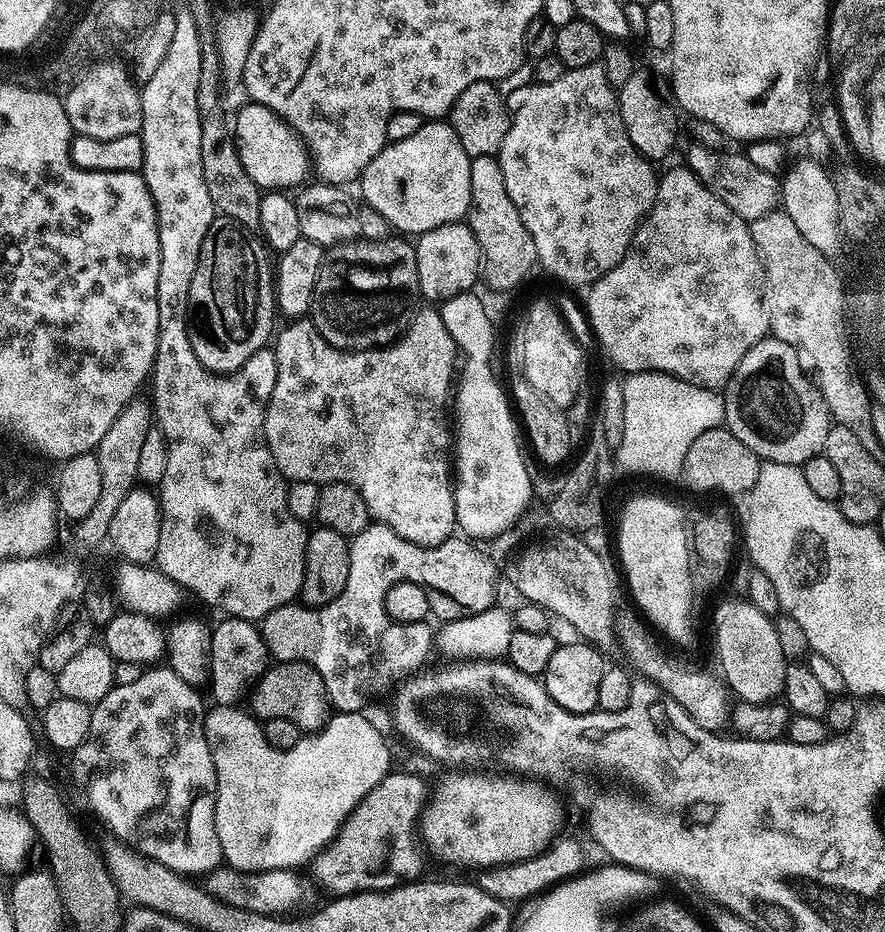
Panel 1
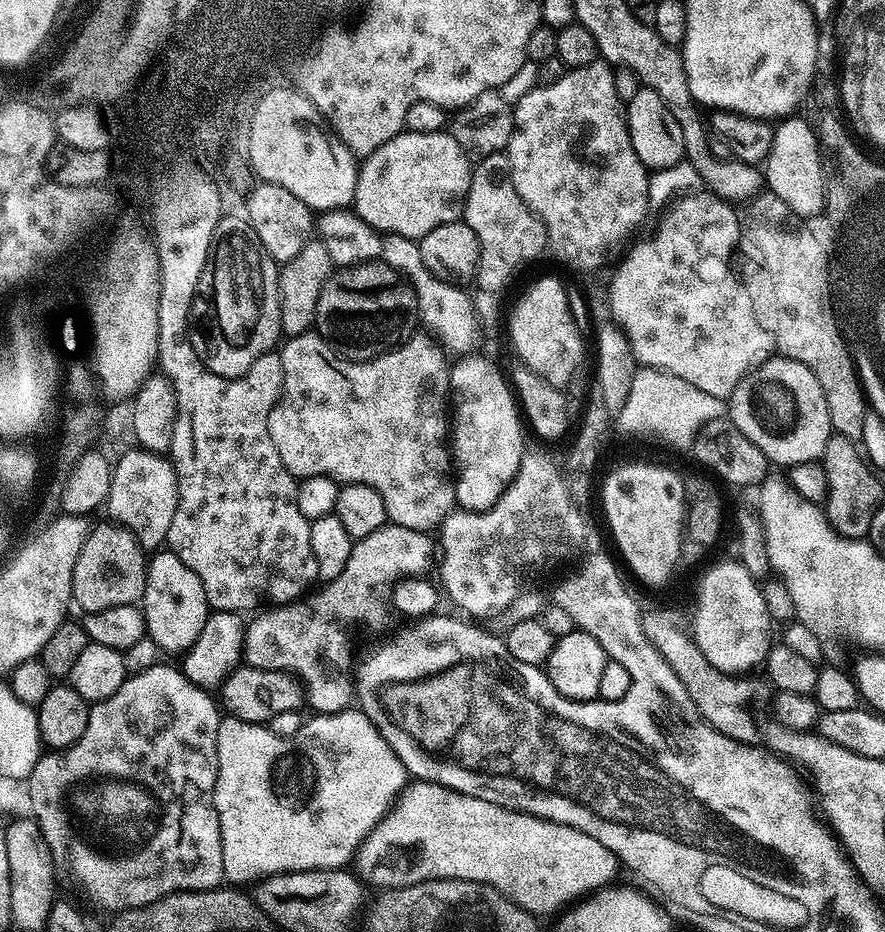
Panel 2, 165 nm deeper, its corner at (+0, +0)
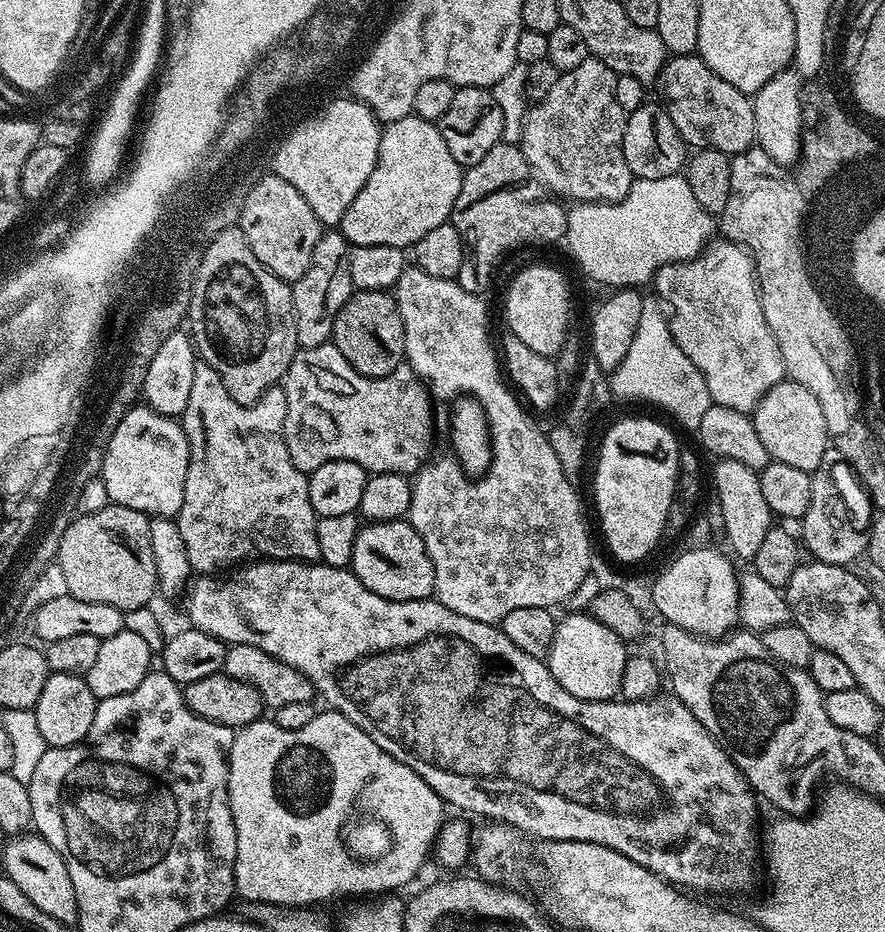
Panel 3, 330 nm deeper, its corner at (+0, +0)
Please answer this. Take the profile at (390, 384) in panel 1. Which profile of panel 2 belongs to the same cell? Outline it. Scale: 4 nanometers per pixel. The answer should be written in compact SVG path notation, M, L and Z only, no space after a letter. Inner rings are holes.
M315 331L303 332L300 336L289 336L279 349L284 375L284 390L280 393L280 402L274 406L270 414L270 439L274 441L274 450L278 450L278 458L282 458L282 466L290 470L297 478L306 476L328 476L331 480L345 484L365 484L378 494L382 494L382 502L386 502L386 514L389 521L398 526L406 526L410 530L428 532L435 529L449 512L457 507L456 486L453 473L450 471L450 360L444 350L427 335L413 334L398 348L384 352L372 360L346 360L323 336Z

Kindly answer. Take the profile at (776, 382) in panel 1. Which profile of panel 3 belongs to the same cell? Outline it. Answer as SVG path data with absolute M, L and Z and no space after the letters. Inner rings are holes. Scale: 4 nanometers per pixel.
M787 378L779 382L770 389L758 402L756 409L750 413L754 422L754 430L758 430L758 439L766 445L769 457L778 462L786 462L786 466L798 466L798 470L809 474L816 471L821 464L825 463L826 455L824 451L829 451L830 441L826 430L826 417L822 415L822 405L806 386Z

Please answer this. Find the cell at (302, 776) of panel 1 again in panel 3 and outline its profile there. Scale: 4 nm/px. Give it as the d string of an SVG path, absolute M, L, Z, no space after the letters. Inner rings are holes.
M331 710L317 711L316 716L310 718L310 722L306 722L306 726L302 726L299 730L282 730L282 726L278 726L275 719L272 718L261 718L239 729L232 737L232 749L228 751L228 801L230 802L230 814L234 818L234 830L238 838L238 854L232 871L236 883L236 896L241 901L253 900L267 904L285 904L291 908L320 906L323 900L336 900L339 896L362 898L371 894L388 894L393 890L400 890L396 888L410 883L419 874L420 867L430 860L430 853L436 843L436 835L440 833L441 826L446 822L444 801L421 776L414 774L414 770L410 770L410 766L398 762L398 758L386 754L386 750L382 750L382 746L378 746L378 742L374 742L374 738L370 738L370 734L366 734L358 726L354 726L354 722L350 722L350 718ZM364 800L370 810L378 812L382 818L386 818L392 824L394 832L398 834L398 844L406 846L406 848L398 848L398 852L404 860L408 860L408 864L378 864L378 868L376 866L368 868L368 866L356 866L344 854L344 850L340 848L340 842L338 842L338 826L344 820L344 816L348 814L348 810L356 802L360 806Z

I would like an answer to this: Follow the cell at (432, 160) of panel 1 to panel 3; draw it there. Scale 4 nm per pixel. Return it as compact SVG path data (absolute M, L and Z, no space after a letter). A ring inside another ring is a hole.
M415 114L398 118L381 131L378 158L366 186L358 190L358 198L350 202L350 210L339 222L338 230L352 246L394 246L411 249L434 226L449 223L454 202L458 202L458 190L462 190L465 169L454 162L454 154L446 146L439 127L431 120Z

